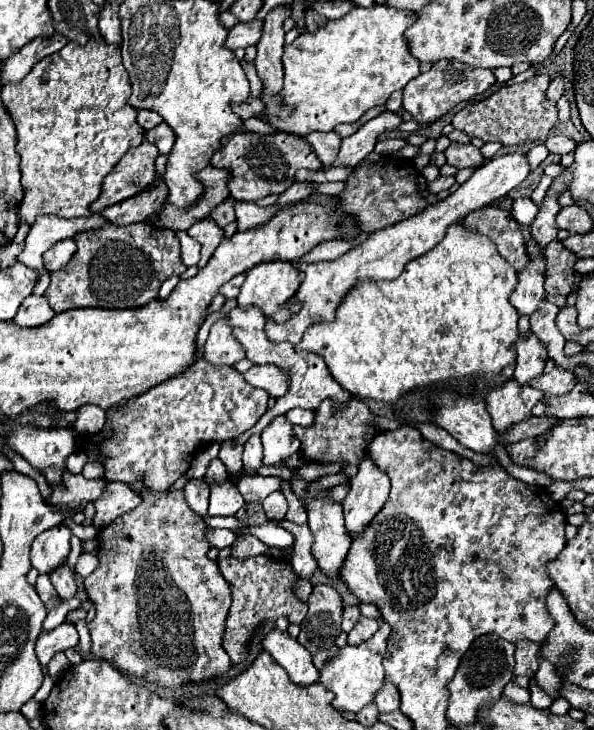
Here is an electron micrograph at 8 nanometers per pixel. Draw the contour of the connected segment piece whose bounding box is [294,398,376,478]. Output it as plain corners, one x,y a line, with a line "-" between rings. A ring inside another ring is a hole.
352,398
346,404
346,408
334,408
330,400
324,400
322,406
316,410
316,424
310,428
294,426
294,434
302,442
302,454
306,456
308,462
322,462
322,464
346,462
346,468
342,472
348,474
348,478
352,478
358,472
358,462
366,452
368,446
366,438
376,432
376,428
370,426
372,418
374,414
358,398

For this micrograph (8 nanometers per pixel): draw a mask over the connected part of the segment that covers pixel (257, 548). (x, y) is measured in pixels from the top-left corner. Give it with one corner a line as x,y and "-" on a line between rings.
246,534
246,536
238,536
238,540
232,544
232,556
236,558
250,558
250,556
262,556
268,552
268,546
264,542
260,542
258,538

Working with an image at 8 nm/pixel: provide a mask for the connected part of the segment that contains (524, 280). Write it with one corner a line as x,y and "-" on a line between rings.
528,256
526,268
518,272
518,284
510,294
510,304
514,304
520,316
530,316
544,294
544,256

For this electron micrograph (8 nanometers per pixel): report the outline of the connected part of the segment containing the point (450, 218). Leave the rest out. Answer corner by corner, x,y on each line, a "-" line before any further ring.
514,150
508,154
502,154
498,158
492,158
486,166
478,168
468,182
464,182
454,194
450,194
446,200
440,200
432,206
428,206
424,212
410,216
390,228
372,232
366,242
356,246
354,250
346,252
344,256
332,260
332,262
316,262
316,264
306,264
306,262
296,262
296,268
304,272
302,286
296,294
296,300
302,302
300,314
288,318
286,322
266,322
266,336
268,340
292,340
292,344
298,344
302,340
302,334
308,326
324,320
334,320
334,310
338,308
340,300
344,294
354,286
356,280
368,278
368,280
394,280
398,274
402,274
404,266
432,250
446,234
450,224
462,222
470,212
482,208
484,204
498,200
510,190
514,190
530,172
528,164
528,152
526,150

